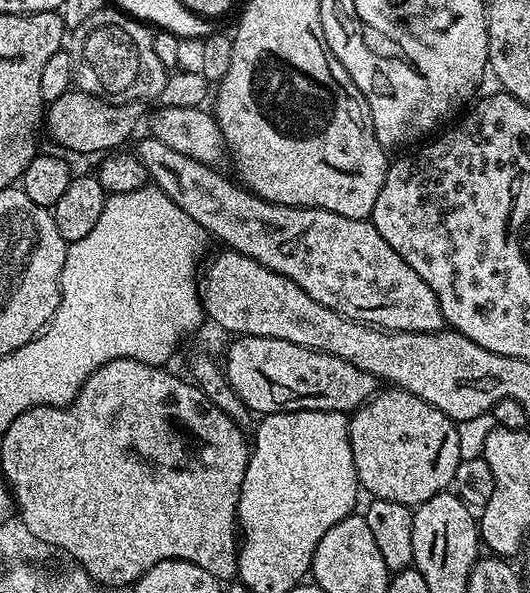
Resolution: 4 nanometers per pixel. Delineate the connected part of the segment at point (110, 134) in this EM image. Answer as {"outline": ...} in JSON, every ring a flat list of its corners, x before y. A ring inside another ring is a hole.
{"outline":[[71,89,49,102,44,113,44,129,51,139,62,148,90,155,100,151,108,153,121,145,134,131,138,121,149,114,150,105,146,101,129,101,127,105,112,104,98,96,88,95,79,89]]}

